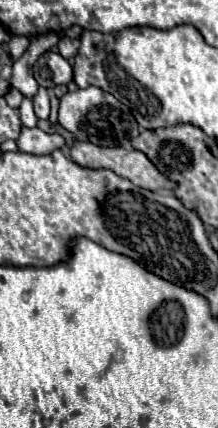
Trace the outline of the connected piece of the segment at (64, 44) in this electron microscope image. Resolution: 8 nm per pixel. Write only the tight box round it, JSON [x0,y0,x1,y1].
[59,36,79,58]

